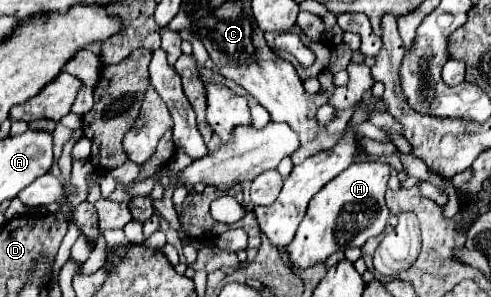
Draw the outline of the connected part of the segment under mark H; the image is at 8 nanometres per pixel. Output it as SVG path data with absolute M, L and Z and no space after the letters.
M360 162L348 166L342 174L338 174L330 184L326 184L314 200L310 200L310 208L298 226L294 240L286 246L288 262L294 268L310 268L318 262L326 262L326 258L338 250L346 248L362 248L364 242L372 236L384 232L390 210L384 202L386 182L388 182L390 166L380 162Z

